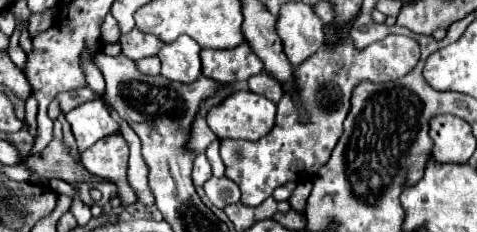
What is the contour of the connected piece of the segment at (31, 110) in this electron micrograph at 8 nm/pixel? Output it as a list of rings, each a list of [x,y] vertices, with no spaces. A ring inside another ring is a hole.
[[[33,94],[27,99],[25,103],[25,121],[29,127],[30,134],[36,138],[37,137],[37,101],[35,100]]]

